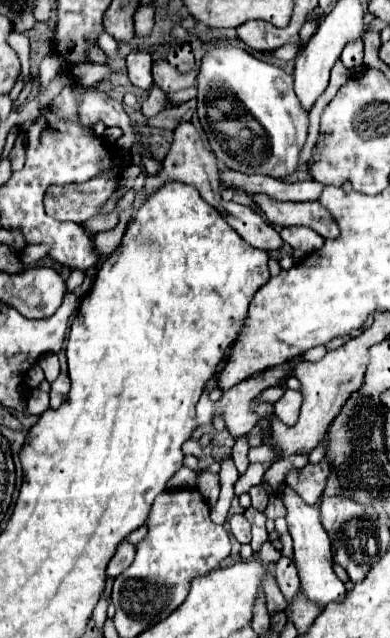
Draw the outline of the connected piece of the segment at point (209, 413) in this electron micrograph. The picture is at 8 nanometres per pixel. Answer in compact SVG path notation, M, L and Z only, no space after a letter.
M281 364L281 366L273 366L271 370L265 370L265 372L261 372L259 376L253 376L253 378L249 378L249 380L245 380L245 382L233 386L233 388L227 390L227 392L221 396L221 400L217 400L217 402L211 402L211 400L207 398L207 394L203 394L201 400L199 400L199 404L197 404L197 424L201 426L201 424L211 422L215 408L219 408L219 410L223 412L225 422L227 422L229 434L231 434L235 440L241 438L241 436L245 436L259 420L263 420L265 416L273 414L273 404L271 404L271 402L255 402L255 400L261 396L263 390L267 390L267 388L271 388L271 386L283 384L291 374L293 374L293 372L291 372L291 366L289 366L289 364Z

